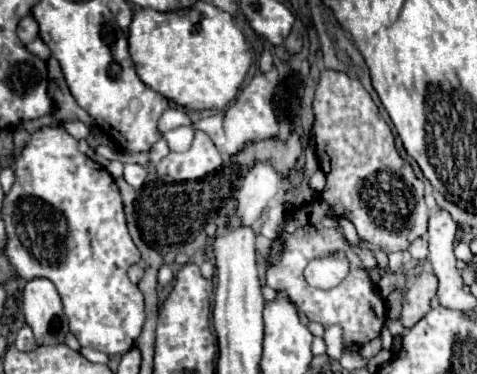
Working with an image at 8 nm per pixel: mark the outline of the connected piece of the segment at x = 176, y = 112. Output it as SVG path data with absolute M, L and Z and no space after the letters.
M172 106L172 108L168 108L160 116L160 120L158 120L158 132L160 134L166 134L168 130L174 130L178 126L192 126L192 120L190 120L190 116L184 110Z

